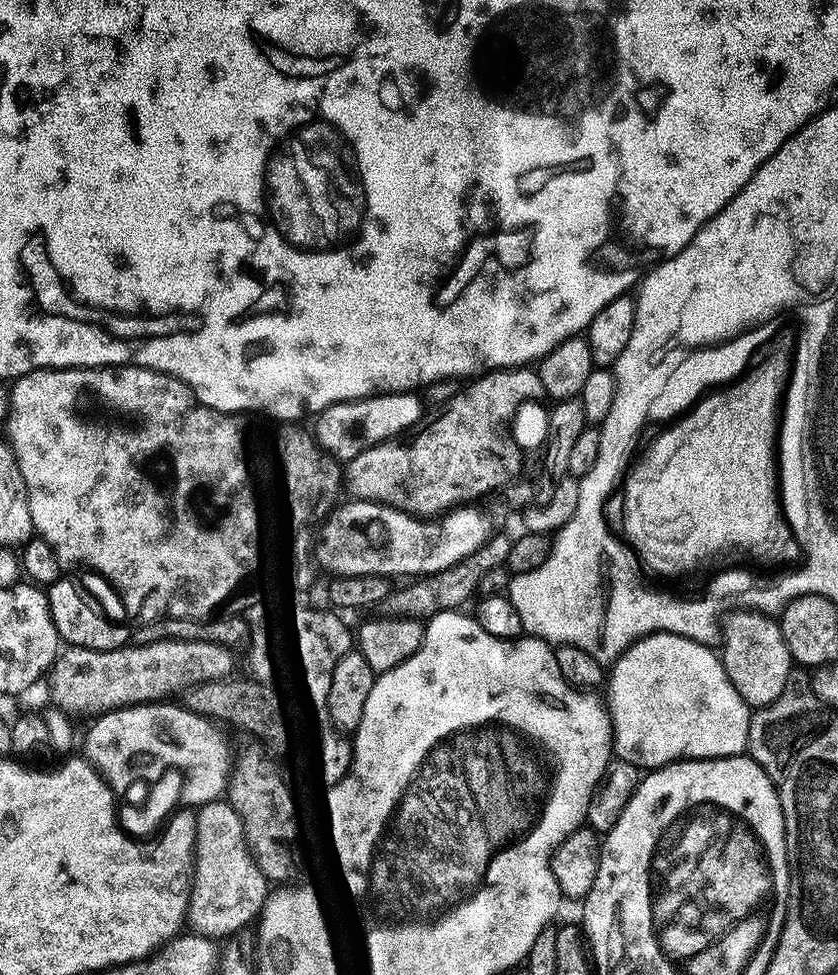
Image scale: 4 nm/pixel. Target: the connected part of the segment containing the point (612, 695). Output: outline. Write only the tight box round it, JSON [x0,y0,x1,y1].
[606,632,750,770]

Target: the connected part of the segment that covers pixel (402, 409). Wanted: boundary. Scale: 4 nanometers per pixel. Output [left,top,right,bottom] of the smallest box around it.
[314,392,422,461]

